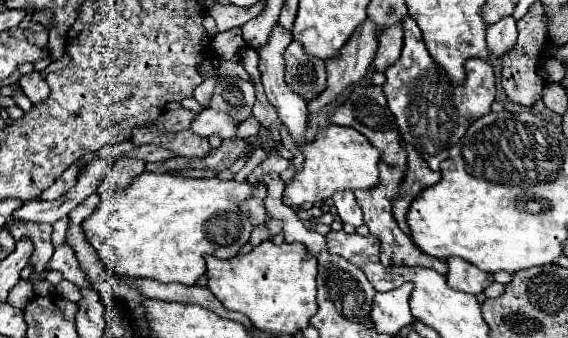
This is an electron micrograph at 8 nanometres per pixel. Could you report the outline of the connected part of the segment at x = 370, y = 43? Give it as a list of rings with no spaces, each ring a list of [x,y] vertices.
[[[367,18],[347,40],[347,44],[331,58],[325,60],[327,90],[309,102],[309,112],[319,112],[325,104],[337,98],[351,82],[359,82],[371,66],[377,52],[377,30]]]

